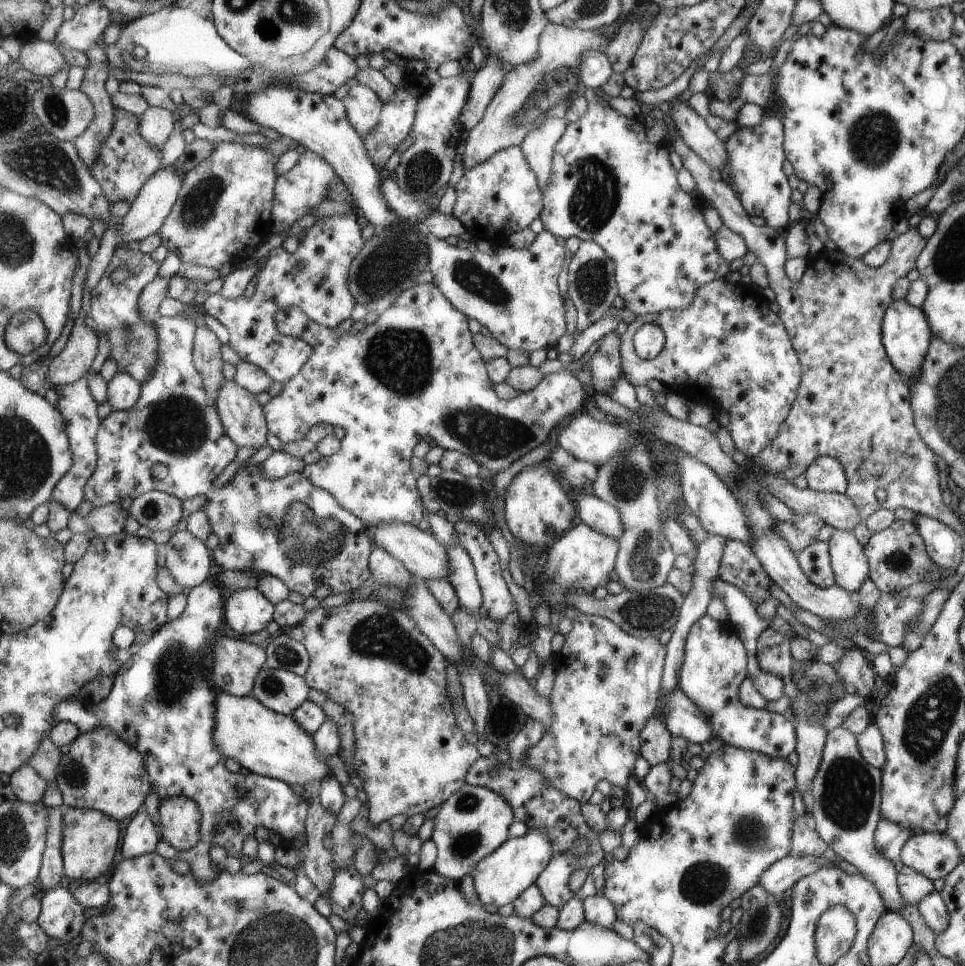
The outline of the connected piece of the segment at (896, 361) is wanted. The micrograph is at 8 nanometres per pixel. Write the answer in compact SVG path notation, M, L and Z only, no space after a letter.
M905 298L890 302L889 308L882 321L882 345L886 350L890 363L898 370L898 373L906 380L915 379L920 373L924 357L928 352L931 337L929 320L924 312L911 306Z

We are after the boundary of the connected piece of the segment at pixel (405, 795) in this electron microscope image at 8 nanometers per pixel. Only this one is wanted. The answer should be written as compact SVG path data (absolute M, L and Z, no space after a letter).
M369 599L347 602L347 604L336 607L315 607L305 613L304 619L298 624L303 632L303 638L300 643L306 648L308 654L308 667L303 677L313 690L322 692L327 700L346 708L353 716L353 740L352 748L352 766L359 778L362 780L362 790L366 794L367 818L369 824L379 824L384 820L391 820L397 814L411 815L426 812L427 809L440 805L443 801L459 789L466 782L466 772L479 757L475 745L470 744L463 738L461 729L455 724L453 710L449 706L445 682L445 657L438 647L418 629L413 619L410 619L405 613L392 607L380 604L378 601Z

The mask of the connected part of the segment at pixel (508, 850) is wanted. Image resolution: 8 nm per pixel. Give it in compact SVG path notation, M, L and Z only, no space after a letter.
M527 829L521 837L508 838L493 853L489 853L469 868L477 902L505 906L515 900L523 890L533 884L550 861L551 847L546 832Z

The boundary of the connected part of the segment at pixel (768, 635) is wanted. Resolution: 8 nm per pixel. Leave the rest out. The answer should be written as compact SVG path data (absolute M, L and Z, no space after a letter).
M768 627L758 636L755 656L761 671L777 675L783 680L789 678L795 666L789 650L792 638Z

